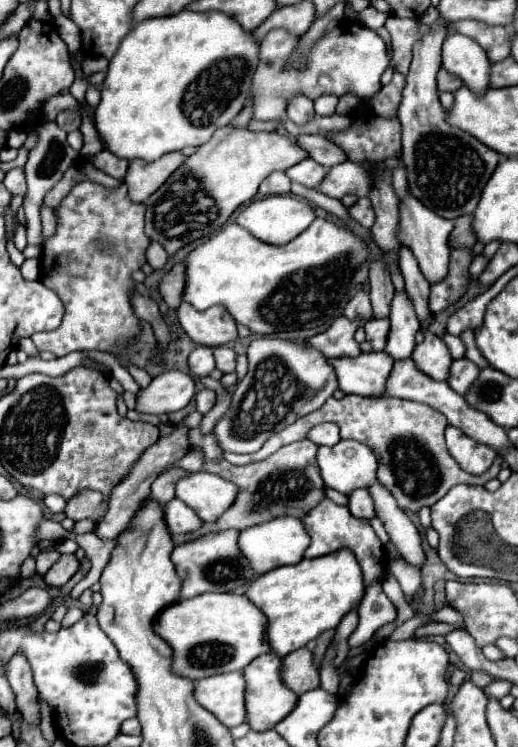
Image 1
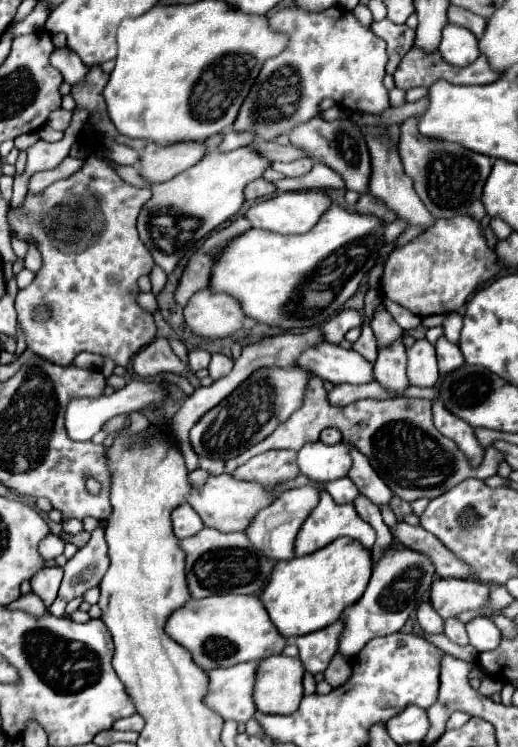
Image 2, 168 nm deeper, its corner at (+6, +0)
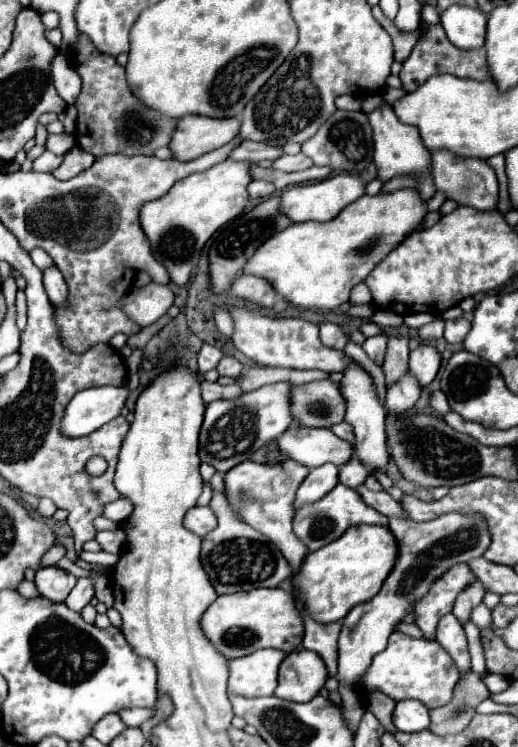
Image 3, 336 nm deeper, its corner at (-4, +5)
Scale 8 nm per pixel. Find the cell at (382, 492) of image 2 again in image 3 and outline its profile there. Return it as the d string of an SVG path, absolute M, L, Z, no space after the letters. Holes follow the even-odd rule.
M350 362L350 368L346 368L346 372L342 372L342 374L344 374L344 378L340 380L340 392L342 392L344 400L346 400L346 416L344 416L344 420L354 428L356 456L360 458L360 462L366 464L368 470L374 470L374 468L386 470L388 450L386 450L384 420L386 420L388 412L382 406L382 402L378 400L374 380L370 378L370 374L358 362Z

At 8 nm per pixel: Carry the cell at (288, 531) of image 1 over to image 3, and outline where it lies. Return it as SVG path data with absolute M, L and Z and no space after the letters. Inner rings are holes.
M322 464L318 468L312 468L302 486L296 494L296 508L300 508L304 502L316 502L322 496L326 496L334 486L338 484L338 466L334 464Z

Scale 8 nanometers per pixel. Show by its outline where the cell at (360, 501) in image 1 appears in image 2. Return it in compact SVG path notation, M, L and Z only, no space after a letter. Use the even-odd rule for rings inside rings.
M348 477L326 483L326 491L332 495L332 499L336 503L354 503L358 497L358 489L356 489L356 485L352 485L352 481Z

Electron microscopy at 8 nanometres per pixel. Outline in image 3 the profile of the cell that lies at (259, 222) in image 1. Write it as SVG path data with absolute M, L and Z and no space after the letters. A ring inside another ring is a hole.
M340 172L334 174L326 180L312 182L312 184L300 184L284 190L282 194L282 212L292 220L292 222L306 222L306 220L318 220L318 222L328 222L336 218L348 204L364 196L366 182L362 180L360 174L350 174L350 172Z

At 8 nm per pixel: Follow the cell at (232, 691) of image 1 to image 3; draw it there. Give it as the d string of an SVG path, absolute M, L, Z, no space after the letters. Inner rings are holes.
M262 650L244 656L242 660L230 660L230 680L228 692L256 698L256 696L272 696L278 684L278 668L286 652Z

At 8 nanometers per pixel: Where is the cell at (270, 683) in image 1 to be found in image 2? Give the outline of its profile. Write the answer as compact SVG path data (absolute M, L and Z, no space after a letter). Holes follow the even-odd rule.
M272 655L258 663L254 681L254 703L258 713L288 715L300 705L304 667L298 659Z

